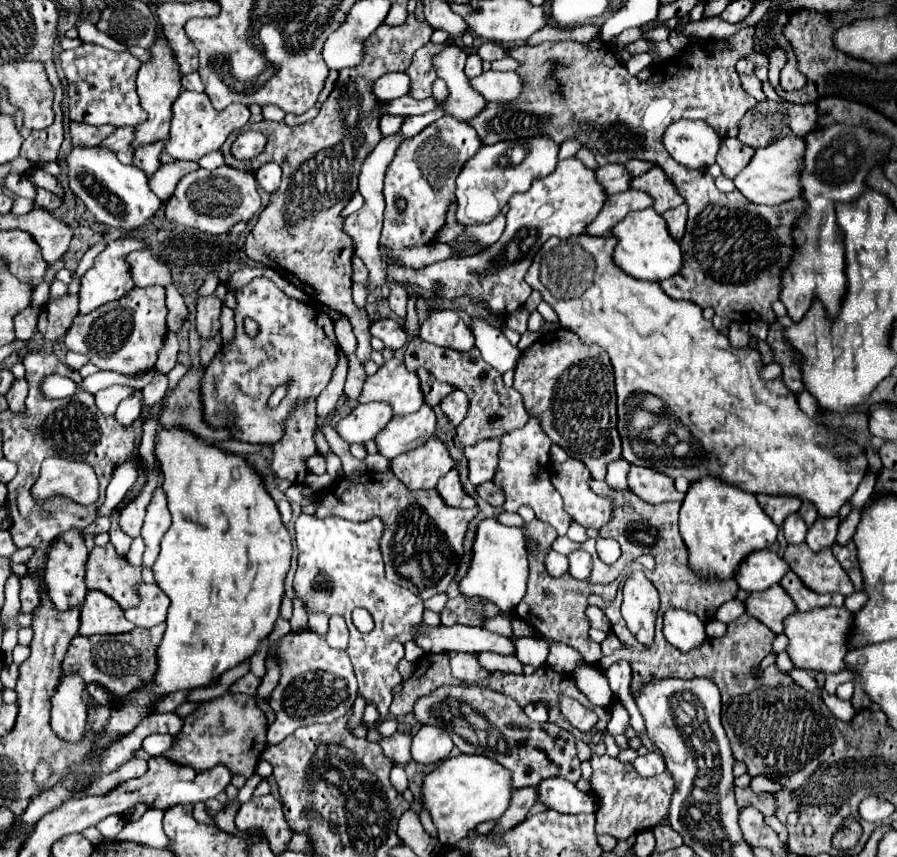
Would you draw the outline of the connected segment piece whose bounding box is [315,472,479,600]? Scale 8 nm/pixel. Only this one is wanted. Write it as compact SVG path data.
M363 472L353 478L337 478L329 488L315 496L317 518L341 516L347 520L381 518L385 524L381 536L381 552L387 580L411 590L421 600L441 594L451 584L457 564L463 556L463 536L467 524L477 516L479 508L463 510L447 506L437 490L409 492L391 472Z

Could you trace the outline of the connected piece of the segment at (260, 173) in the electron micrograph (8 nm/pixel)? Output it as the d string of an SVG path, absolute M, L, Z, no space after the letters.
M273 162L269 164L263 164L257 172L255 172L255 178L257 178L257 184L265 190L265 192L275 192L275 188L279 188L279 182L281 182L281 168Z

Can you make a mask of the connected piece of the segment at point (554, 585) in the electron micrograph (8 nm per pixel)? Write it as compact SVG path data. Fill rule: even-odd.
M531 520L531 522L527 522L527 524L525 524L523 534L525 534L527 538L531 538L531 540L537 544L537 550L531 550L531 548L527 546L527 550L529 550L529 568L531 568L531 576L529 576L527 596L525 596L525 598L521 600L521 604L515 608L515 616L517 616L517 618L521 618L521 620L529 622L529 624L533 626L533 630L537 630L537 634L539 634L539 636L543 636L543 638L547 638L549 642L563 642L563 644L567 644L567 646L575 648L587 663L599 663L602 658L601 644L593 642L593 640L589 638L589 628L591 628L591 624L589 622L589 618L585 616L585 610L587 610L587 606L589 606L587 598L594 594L601 596L606 601L613 601L617 594L616 590L618 589L618 584L612 582L608 585L601 585L591 584L591 582L581 582L581 580L575 580L571 574L563 574L561 578L553 578L553 576L545 570L545 556L547 556L547 552L551 550L551 544L553 544L553 542L555 542L555 538L557 538L555 528L551 528L549 524L543 524L541 520ZM543 590L551 590L551 596L547 596L547 598L545 598Z

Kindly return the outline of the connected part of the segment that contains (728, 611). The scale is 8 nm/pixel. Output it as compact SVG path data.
M729 600L727 604L723 604L723 608L719 608L719 612L715 612L713 618L723 622L723 624L729 624L743 612L745 612L745 606L739 600Z

